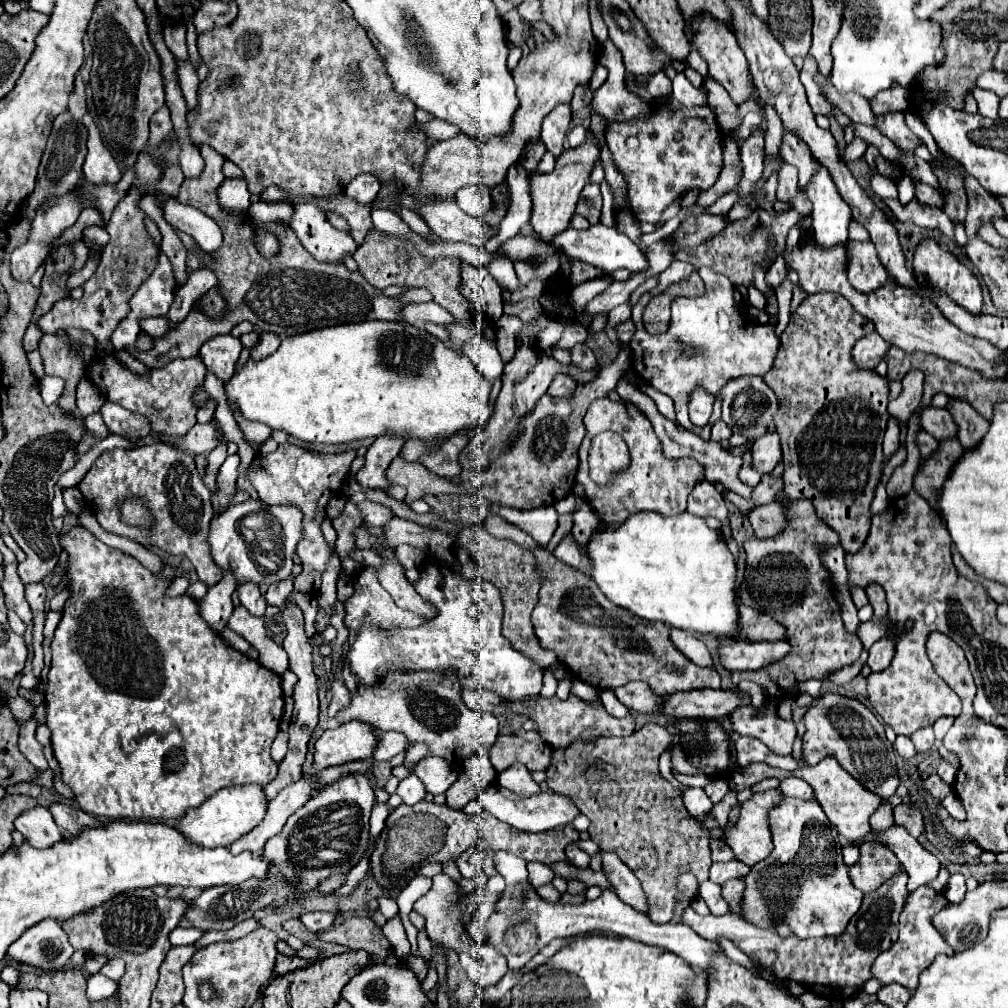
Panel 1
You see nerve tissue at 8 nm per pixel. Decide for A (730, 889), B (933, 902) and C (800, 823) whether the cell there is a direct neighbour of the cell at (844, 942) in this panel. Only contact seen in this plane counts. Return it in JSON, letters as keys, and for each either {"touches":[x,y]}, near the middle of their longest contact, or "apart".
{"A":{"touches":[734,913]},"B":{"touches":[897,938]},"C":{"touches":[832,936]}}

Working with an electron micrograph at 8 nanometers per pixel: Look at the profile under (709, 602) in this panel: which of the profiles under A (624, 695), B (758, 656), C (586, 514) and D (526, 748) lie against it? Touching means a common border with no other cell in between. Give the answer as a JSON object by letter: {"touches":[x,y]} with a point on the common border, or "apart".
{"A":"apart","B":{"touches":[731,640]},"C":{"touches":[587,544]},"D":"apart"}

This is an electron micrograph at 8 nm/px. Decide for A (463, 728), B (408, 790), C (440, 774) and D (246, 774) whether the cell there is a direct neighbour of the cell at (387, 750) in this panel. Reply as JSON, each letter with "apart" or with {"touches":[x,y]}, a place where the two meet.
{"A":{"touches":[394,731]},"B":"apart","C":"apart","D":"apart"}

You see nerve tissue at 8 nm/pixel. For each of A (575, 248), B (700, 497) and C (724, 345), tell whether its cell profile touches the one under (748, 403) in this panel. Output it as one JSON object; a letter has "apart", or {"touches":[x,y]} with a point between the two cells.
{"A":"apart","B":"apart","C":{"touches":[727,382]}}

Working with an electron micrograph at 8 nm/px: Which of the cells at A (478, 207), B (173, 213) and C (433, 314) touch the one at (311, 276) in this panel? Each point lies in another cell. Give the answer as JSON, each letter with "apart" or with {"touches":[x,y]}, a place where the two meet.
{"A":"apart","B":{"touches":[209,217]},"C":{"touches":[402,311]}}

